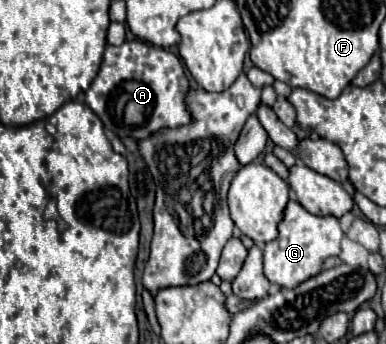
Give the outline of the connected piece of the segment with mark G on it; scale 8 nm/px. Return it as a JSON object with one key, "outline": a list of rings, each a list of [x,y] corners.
{"outline":[[[290,200],[284,208],[284,218],[278,226],[278,236],[264,244],[264,274],[280,288],[294,288],[300,282],[316,276],[328,256],[340,254],[340,242],[344,232],[332,216],[314,216],[304,210],[296,200]]]}

